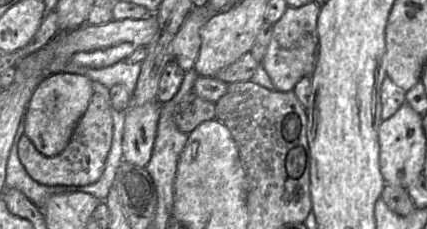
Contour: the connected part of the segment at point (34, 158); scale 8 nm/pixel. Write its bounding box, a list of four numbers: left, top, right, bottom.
[18,93,113,186]

